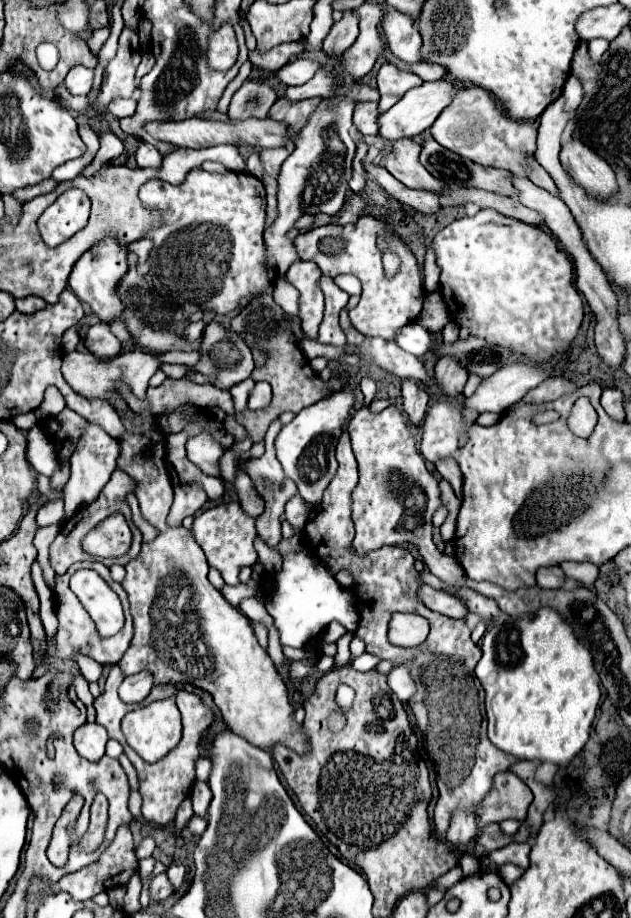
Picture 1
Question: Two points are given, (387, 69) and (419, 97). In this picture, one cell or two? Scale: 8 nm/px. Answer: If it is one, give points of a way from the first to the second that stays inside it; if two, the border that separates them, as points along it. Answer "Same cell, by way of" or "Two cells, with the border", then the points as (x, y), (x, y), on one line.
Two cells, with the border (379, 113), (386, 113), (401, 101), (411, 89), (421, 86), (423, 82)

